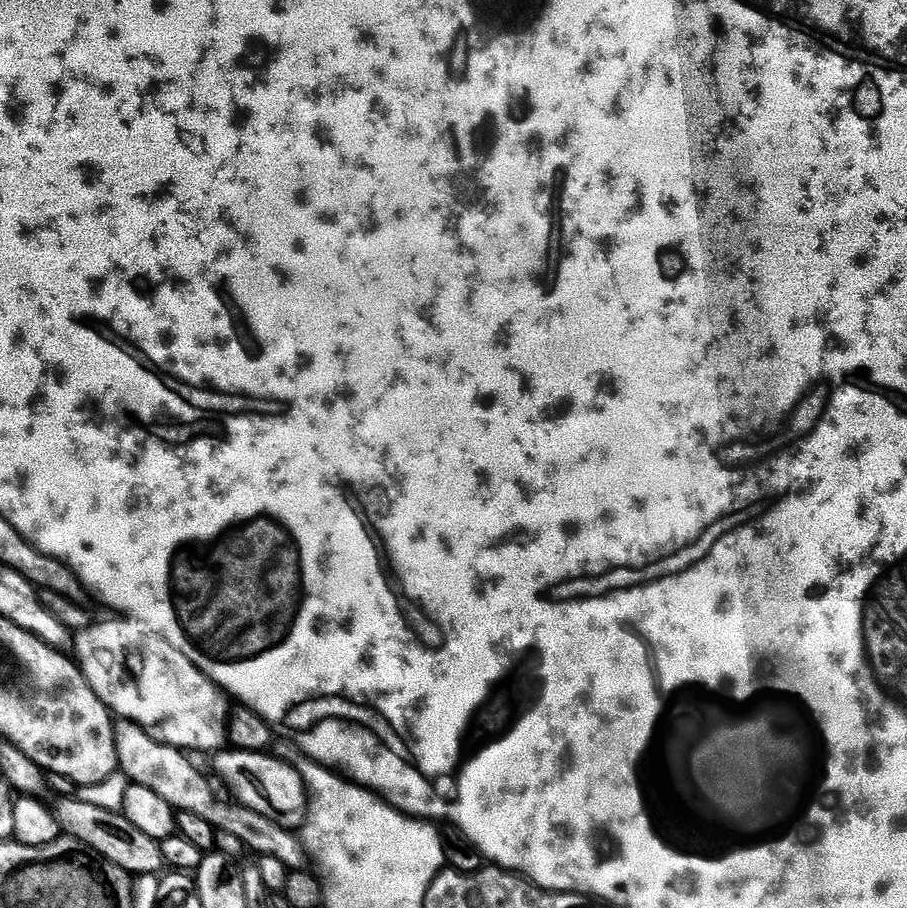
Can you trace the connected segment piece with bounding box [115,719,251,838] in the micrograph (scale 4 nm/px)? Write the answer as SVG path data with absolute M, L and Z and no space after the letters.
M121 719L115 725L116 729L116 762L119 771L133 784L148 787L154 794L162 797L177 813L189 812L192 816L216 816L212 824L229 832L232 836L249 837L251 819L245 817L246 808L230 811L229 803L216 804L216 796L208 785L208 780L187 760L185 753L179 748L172 748L168 744L159 744L148 735L139 724L131 720Z

